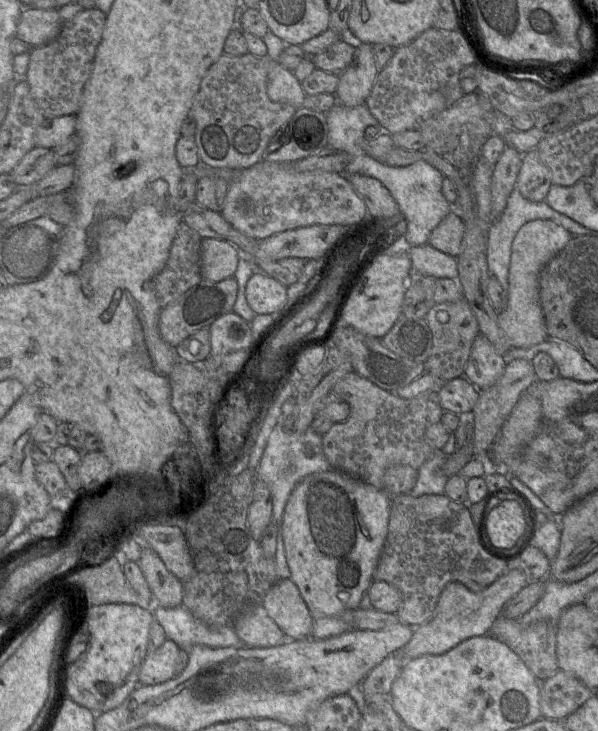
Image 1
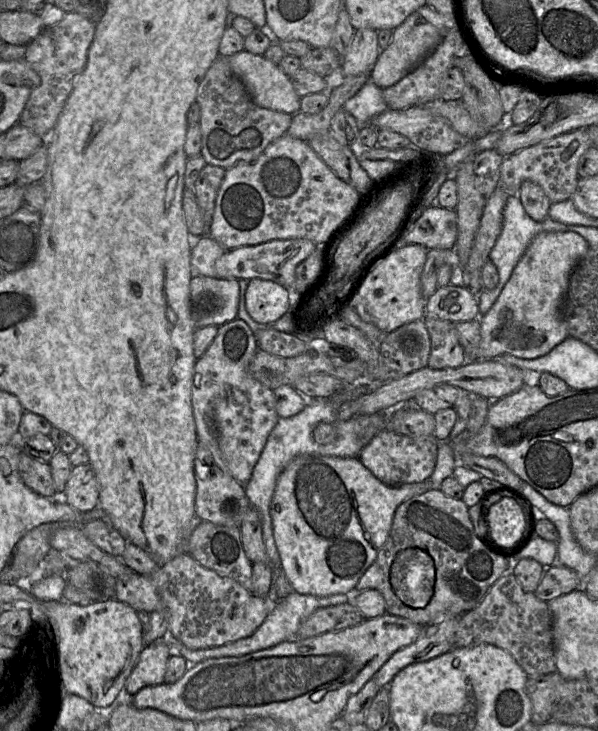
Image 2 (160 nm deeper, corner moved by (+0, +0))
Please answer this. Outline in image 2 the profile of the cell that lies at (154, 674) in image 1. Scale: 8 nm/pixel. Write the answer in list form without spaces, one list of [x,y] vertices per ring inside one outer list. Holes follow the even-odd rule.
[[[167,639],[147,644],[142,649],[138,661],[125,683],[125,691],[130,696],[146,686],[164,683],[171,645]]]

